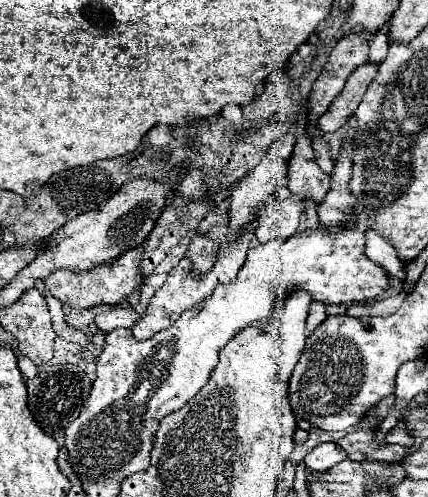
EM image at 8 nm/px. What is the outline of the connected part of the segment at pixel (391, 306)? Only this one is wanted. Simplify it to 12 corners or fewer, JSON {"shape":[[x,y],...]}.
{"shape":[[412,283],[388,299],[350,305],[350,317],[392,315],[408,297]]}

